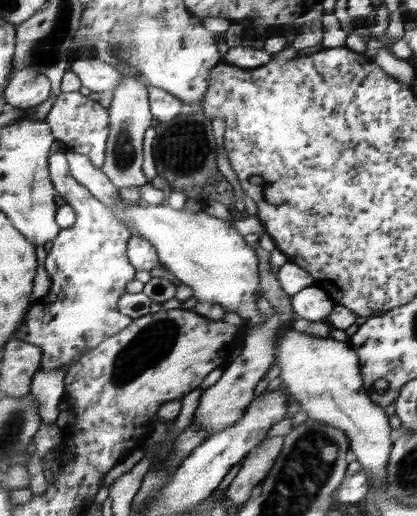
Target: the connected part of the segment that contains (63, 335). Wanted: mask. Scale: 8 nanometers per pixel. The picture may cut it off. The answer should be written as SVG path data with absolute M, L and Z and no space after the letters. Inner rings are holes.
M62 152L50 154L47 164L55 193L62 196L66 200L66 204L73 206L77 211L77 221L73 227L61 229L52 240L53 246L44 261L44 268L50 278L50 290L42 297L42 301L34 302L26 323L16 333L17 339L22 339L26 343L42 349L40 370L44 371L50 371L63 365L72 366L86 352L94 350L99 344L122 332L122 329L128 328L133 323L131 317L118 312L118 301L122 295L125 295L124 287L128 285L128 281L131 282L132 279L135 279L134 271L136 271L132 267L127 253L129 240L133 236L128 227L120 218L116 219L113 216L105 202L98 201L90 190L73 176L65 154Z

